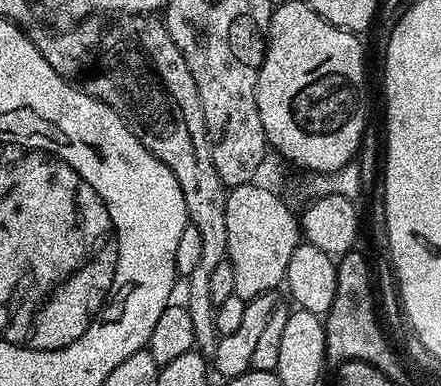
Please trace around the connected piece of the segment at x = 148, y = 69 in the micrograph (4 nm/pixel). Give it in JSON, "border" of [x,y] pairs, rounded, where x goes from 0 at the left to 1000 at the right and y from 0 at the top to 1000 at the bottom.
{"border":[[[200,44],[186,52],[184,65],[161,65],[154,80],[104,80],[98,70],[79,70],[66,80],[66,98],[79,114],[79,124],[93,137],[93,148],[102,148],[102,158],[111,158],[116,176],[138,197],[195,236],[200,246],[213,256],[227,256],[272,298],[288,319],[290,329],[304,334],[306,352],[313,355],[329,376],[329,386],[338,386],[338,396],[347,396],[376,433],[392,448],[392,459],[401,459],[401,469],[410,479],[410,500],[420,510],[420,531],[424,534],[424,565],[431,585],[442,588],[456,604],[456,676],[447,684],[447,697],[438,697],[438,707],[422,715],[424,733],[424,777],[420,793],[429,821],[438,821],[438,863],[442,865],[442,899],[458,909],[463,920],[478,925],[488,915],[488,891],[492,870],[488,865],[488,790],[478,775],[478,720],[483,718],[483,697],[492,697],[492,687],[501,687],[515,668],[515,627],[519,624],[519,593],[510,593],[510,541],[515,539],[517,487],[501,469],[492,427],[483,417],[483,396],[478,394],[478,368],[474,365],[474,345],[465,324],[465,293],[456,282],[456,251],[447,241],[447,210],[438,210],[438,189],[429,189],[429,168],[420,168],[420,148],[401,127],[401,117],[392,117],[392,96],[383,96],[383,75],[376,57],[361,44],[315,44],[304,54],[279,54],[288,60],[249,60],[243,44]]]}

